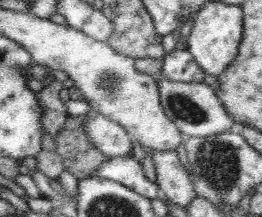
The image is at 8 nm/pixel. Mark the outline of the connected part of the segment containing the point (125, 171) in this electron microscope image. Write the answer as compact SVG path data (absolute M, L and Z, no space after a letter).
M131 156L108 159L95 170L93 176L119 182L122 186L141 194L149 200L164 200L163 192L157 187L157 184L150 182L145 177L142 164Z

